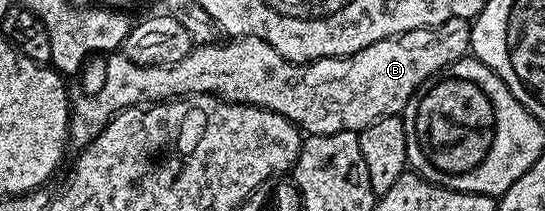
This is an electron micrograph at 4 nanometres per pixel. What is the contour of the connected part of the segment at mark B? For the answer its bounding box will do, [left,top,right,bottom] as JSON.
[67,17,471,147]

